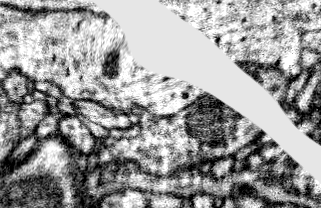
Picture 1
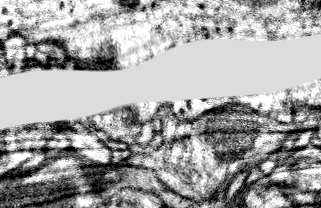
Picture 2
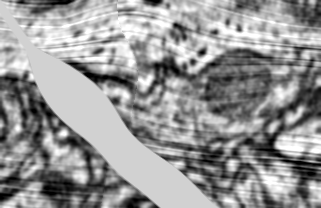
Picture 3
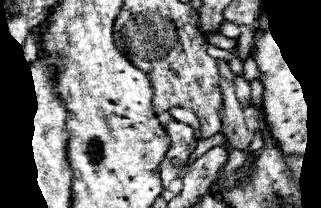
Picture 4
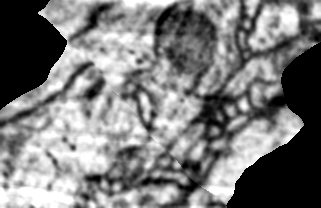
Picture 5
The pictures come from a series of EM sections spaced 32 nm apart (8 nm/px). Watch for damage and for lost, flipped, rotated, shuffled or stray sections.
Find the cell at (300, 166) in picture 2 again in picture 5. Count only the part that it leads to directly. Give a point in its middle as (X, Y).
(276, 24)

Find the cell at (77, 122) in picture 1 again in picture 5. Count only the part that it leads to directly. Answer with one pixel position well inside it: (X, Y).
(148, 196)

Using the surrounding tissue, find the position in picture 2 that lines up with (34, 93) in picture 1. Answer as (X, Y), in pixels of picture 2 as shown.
(34, 54)

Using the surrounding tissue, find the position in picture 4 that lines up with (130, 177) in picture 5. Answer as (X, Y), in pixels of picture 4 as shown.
(180, 171)

